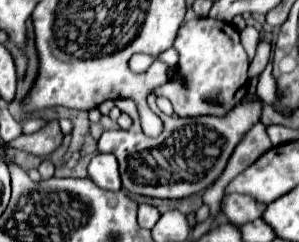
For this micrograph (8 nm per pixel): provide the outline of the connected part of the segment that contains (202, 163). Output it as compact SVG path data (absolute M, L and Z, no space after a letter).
M118 98L114 104L120 112L130 114L134 124L130 130L104 132L98 140L98 150L110 152L118 158L122 186L128 192L154 198L186 198L212 186L226 168L236 144L254 124L260 122L262 112L260 100L242 100L226 118L178 118L162 114L160 120L164 130L158 138L150 138L140 128L140 116L134 100Z

